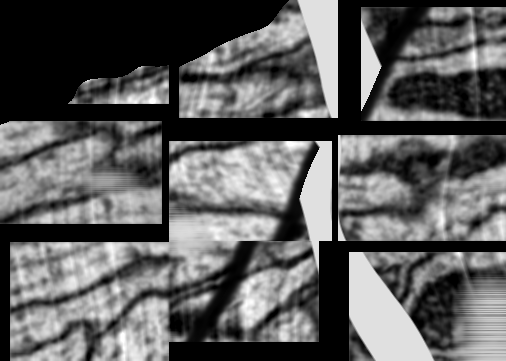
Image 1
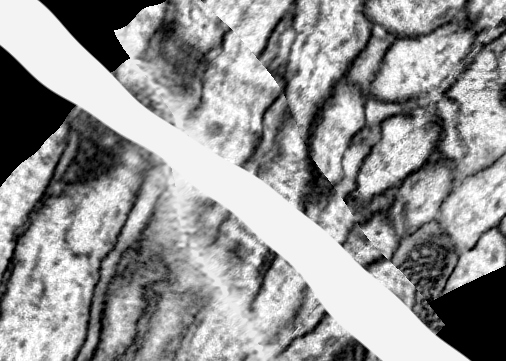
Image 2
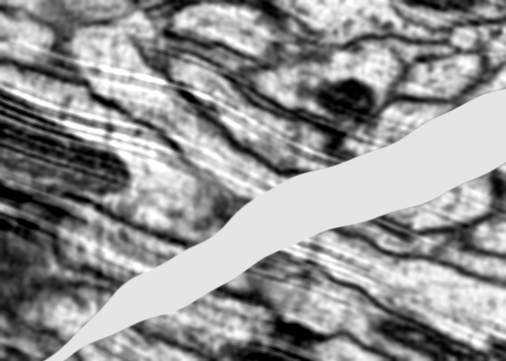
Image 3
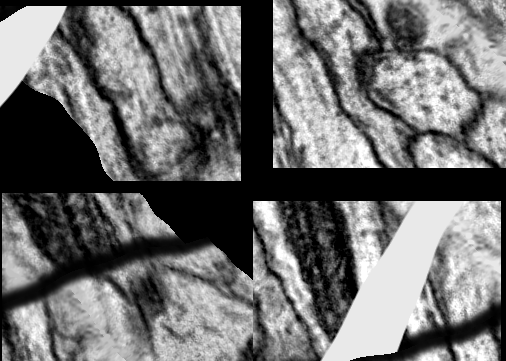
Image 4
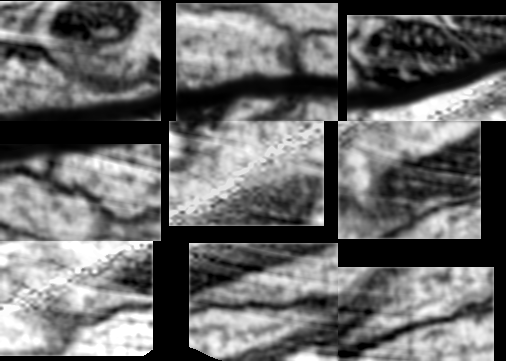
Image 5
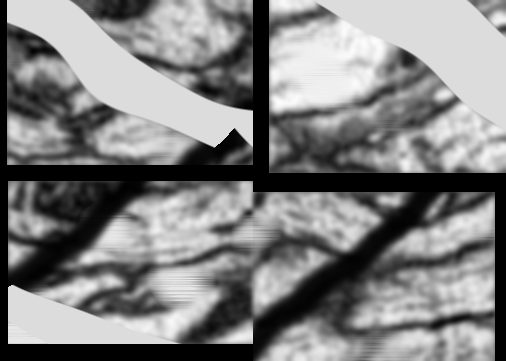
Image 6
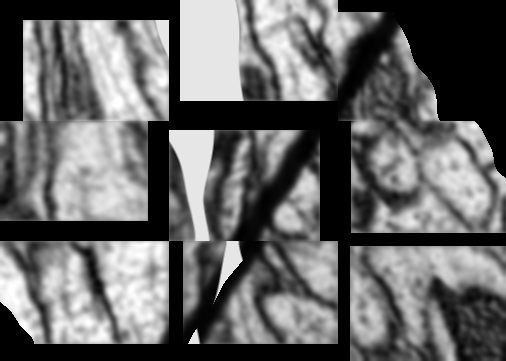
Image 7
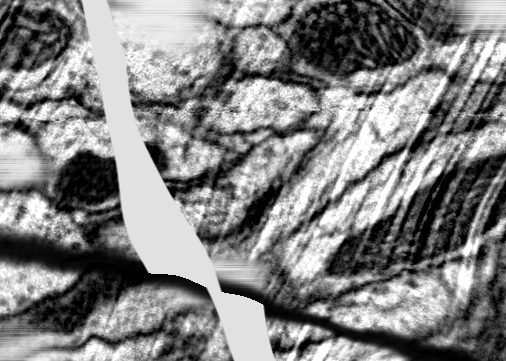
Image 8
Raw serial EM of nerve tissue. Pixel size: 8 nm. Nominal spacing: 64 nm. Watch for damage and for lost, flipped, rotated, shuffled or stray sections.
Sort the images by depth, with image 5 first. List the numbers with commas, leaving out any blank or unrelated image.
5, 8, 3, 4, 1, 6, 7, 2

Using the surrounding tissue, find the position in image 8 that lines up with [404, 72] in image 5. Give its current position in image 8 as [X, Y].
[349, 53]

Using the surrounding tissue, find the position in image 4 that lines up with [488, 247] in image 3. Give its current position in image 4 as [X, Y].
[413, 155]

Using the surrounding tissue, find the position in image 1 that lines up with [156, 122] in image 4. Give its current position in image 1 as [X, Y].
[195, 108]

